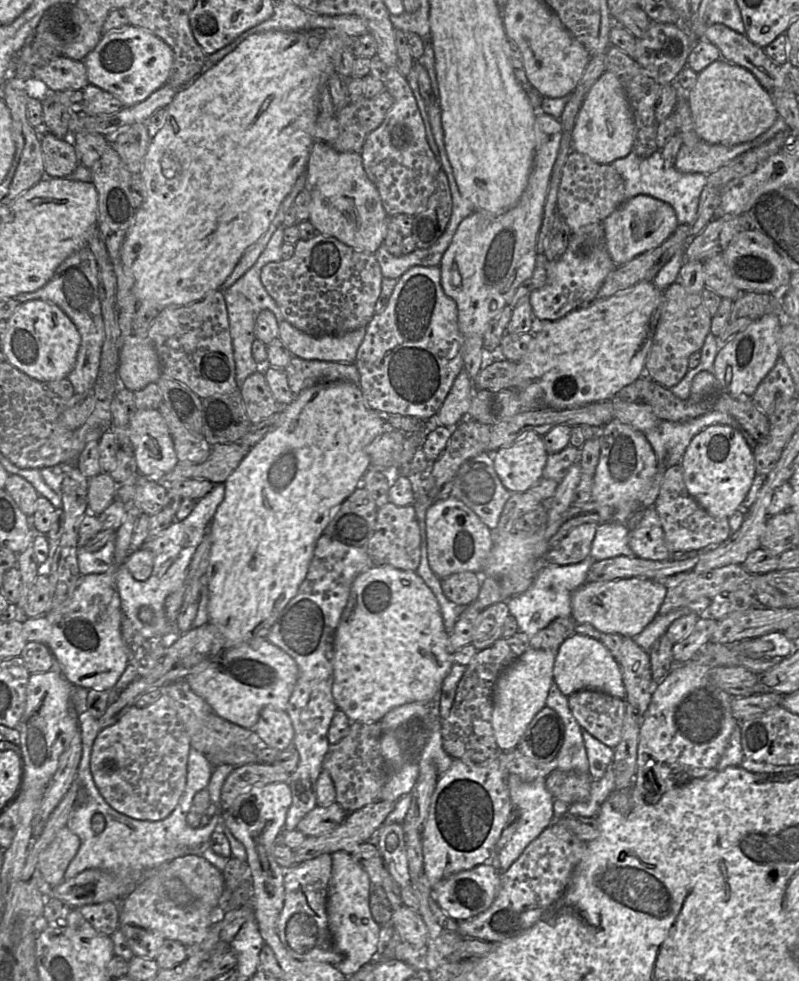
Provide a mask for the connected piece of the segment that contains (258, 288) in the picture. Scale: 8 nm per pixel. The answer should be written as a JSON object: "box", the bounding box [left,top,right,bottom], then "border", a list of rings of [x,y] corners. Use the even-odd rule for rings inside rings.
{"box":[223,226,285,388],"border":[[[279,226],[273,233],[266,249],[260,255],[255,264],[233,285],[223,290],[223,295],[227,307],[229,318],[229,329],[233,345],[233,355],[235,360],[235,380],[237,387],[240,388],[251,374],[260,369],[260,366],[252,356],[252,343],[255,340],[255,322],[258,314],[262,310],[270,310],[275,315],[278,323],[284,320],[284,317],[273,298],[267,293],[260,280],[262,268],[271,262],[282,260],[281,247],[284,244],[283,236],[285,227]]]}

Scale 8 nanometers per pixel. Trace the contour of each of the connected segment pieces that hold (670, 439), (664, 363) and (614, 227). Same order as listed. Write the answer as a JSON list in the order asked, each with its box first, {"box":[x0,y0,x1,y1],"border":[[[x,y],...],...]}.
[{"box":[641,412,757,468],"border":[[[711,412],[682,422],[661,421],[653,429],[641,432],[652,446],[658,464],[669,468],[679,464],[693,437],[711,425],[729,425],[741,431],[749,446],[754,449],[757,441],[746,432],[739,422],[728,414]]]},{"box":[645,282,712,388],"border":[[[675,282],[664,290],[660,319],[645,363],[645,374],[666,388],[678,384],[689,371],[689,358],[700,351],[711,329],[712,316],[704,305],[701,294],[688,292]]]},{"box":[603,195,679,267],"border":[[[648,195],[627,199],[603,220],[607,251],[617,267],[667,240],[679,223],[671,205]]]}]

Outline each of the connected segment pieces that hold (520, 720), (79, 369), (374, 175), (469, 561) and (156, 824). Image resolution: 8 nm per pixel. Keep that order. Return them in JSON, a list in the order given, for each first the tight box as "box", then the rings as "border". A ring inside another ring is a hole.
[{"box":[491,649,556,751],"border":[[[530,649],[506,667],[497,678],[492,695],[491,723],[494,738],[500,751],[517,747],[528,724],[544,706],[553,682],[556,651]]]},{"box":[15,246,105,394],"border":[[[86,246],[66,258],[46,285],[33,292],[21,293],[15,299],[20,303],[34,299],[49,301],[67,314],[81,336],[76,363],[67,378],[73,386],[74,394],[82,394],[93,389],[99,372],[105,326],[99,300],[99,267],[90,248]]]},{"box":[360,66,442,216],"border":[[[392,66],[388,67],[384,83],[393,104],[381,125],[367,136],[360,155],[388,216],[414,216],[427,206],[442,165],[428,144],[424,122],[407,78]]]},{"box":[426,496,493,579],"border":[[[451,496],[428,507],[426,535],[429,566],[440,579],[465,571],[480,574],[493,544],[493,531],[462,501]]]},{"box":[64,712,224,880],"border":[[[89,712],[79,715],[79,727],[82,735],[82,756],[79,763],[77,778],[87,790],[86,802],[71,814],[67,829],[78,836],[80,847],[69,863],[64,880],[76,877],[88,869],[99,869],[107,872],[145,871],[153,869],[165,862],[186,855],[202,855],[209,848],[209,840],[224,815],[221,811],[211,818],[206,826],[192,828],[187,823],[187,815],[191,810],[195,794],[207,789],[214,767],[206,756],[195,748],[191,748],[187,761],[187,780],[185,790],[173,812],[159,821],[136,820],[114,810],[99,792],[90,769],[93,744],[98,734],[107,725],[99,724]]]}]

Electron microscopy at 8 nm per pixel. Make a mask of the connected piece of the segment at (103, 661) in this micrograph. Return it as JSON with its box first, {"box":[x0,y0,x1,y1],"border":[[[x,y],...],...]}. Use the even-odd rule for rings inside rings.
{"box":[23,572,129,690],"border":[[[114,572],[112,575],[108,573],[82,575],[69,602],[44,615],[26,619],[23,623],[23,635],[27,642],[40,642],[48,647],[56,666],[59,666],[59,671],[71,684],[86,689],[111,690],[115,688],[129,664],[126,645],[122,638],[121,622],[121,601]]]}

